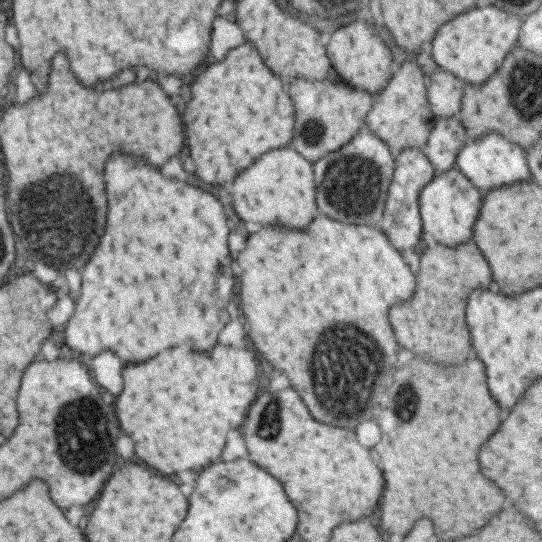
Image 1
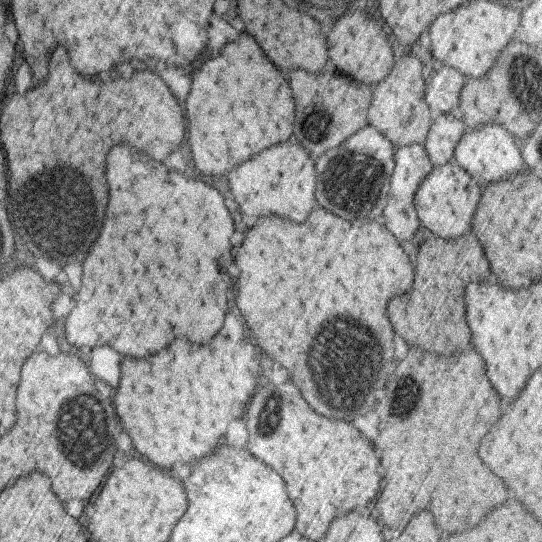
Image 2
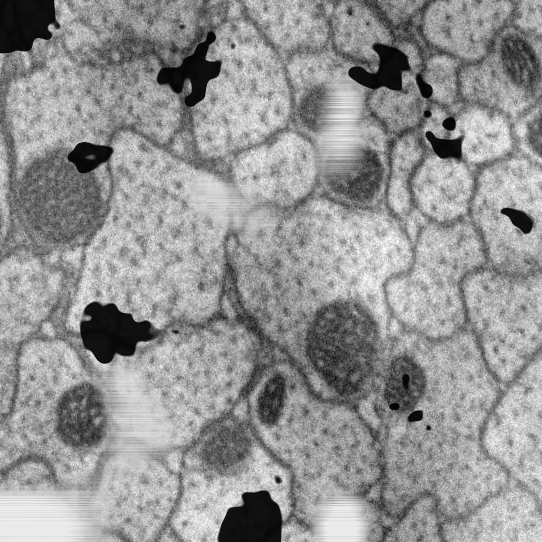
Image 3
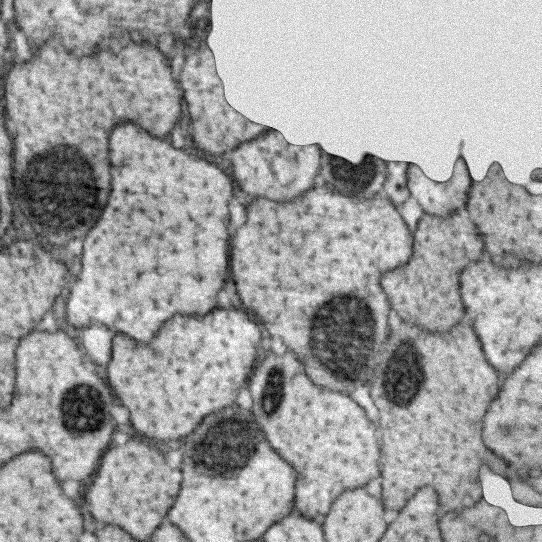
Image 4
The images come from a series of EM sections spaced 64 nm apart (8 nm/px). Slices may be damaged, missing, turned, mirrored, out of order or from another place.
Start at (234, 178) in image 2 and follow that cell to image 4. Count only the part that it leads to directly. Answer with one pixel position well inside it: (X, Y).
(280, 166)

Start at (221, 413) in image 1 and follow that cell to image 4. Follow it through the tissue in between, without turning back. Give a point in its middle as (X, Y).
(194, 367)

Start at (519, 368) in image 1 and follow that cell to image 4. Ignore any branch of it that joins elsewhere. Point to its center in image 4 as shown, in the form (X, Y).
(511, 310)

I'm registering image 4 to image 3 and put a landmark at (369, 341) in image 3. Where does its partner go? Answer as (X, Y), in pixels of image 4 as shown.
(369, 341)

